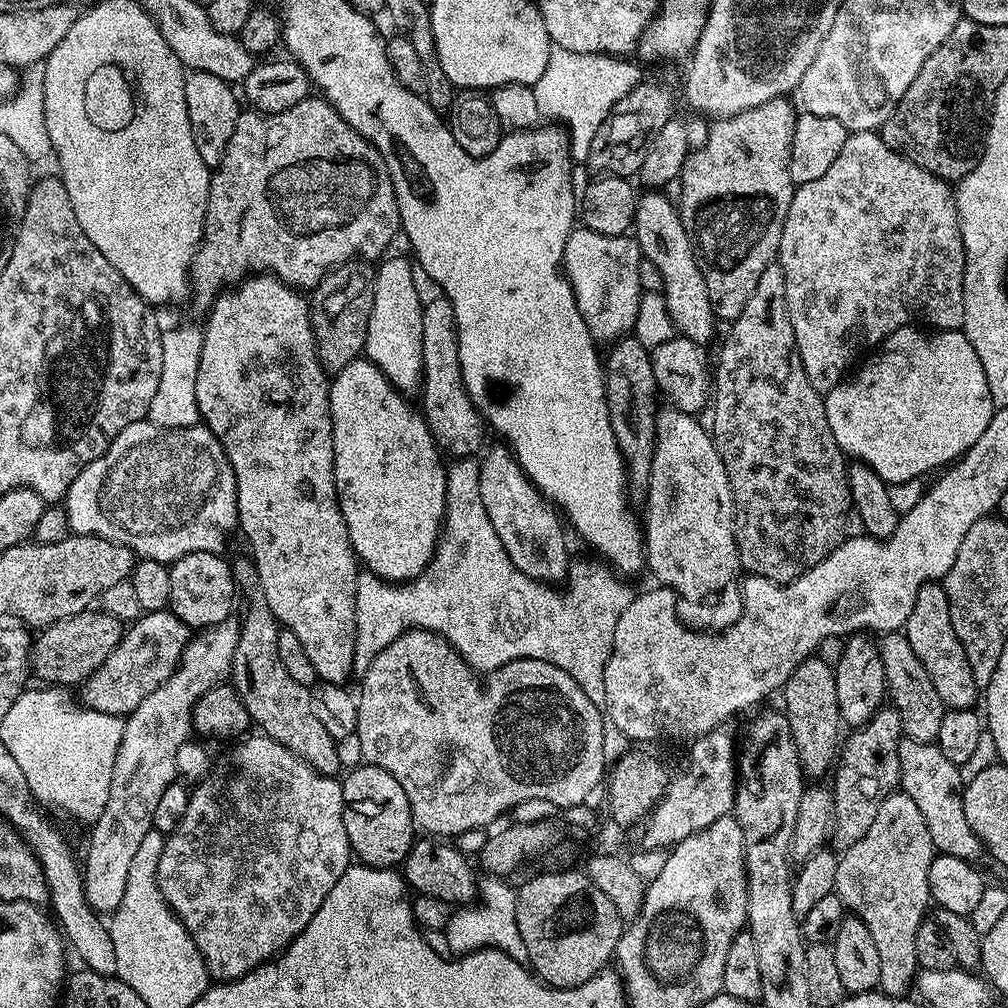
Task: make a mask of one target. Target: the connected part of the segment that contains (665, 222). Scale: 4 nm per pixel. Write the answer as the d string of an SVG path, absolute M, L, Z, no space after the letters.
M648 190L637 199L634 239L640 246L643 259L654 262L654 266L658 266L658 271L662 274L662 295L666 310L670 310L673 329L681 336L705 342L718 327L718 321L712 314L710 294L706 294L706 282L696 261L696 252L686 234L686 226L682 226L680 209L664 195L660 190Z

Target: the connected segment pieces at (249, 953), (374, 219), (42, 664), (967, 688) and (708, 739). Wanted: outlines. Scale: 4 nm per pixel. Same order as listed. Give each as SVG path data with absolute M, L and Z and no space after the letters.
M263 734L255 735L244 738L249 740L242 741L233 750L232 768L218 773L217 776L215 774L205 776L191 789L186 806L186 818L182 818L182 822L173 832L167 833L162 858L158 858L156 875L158 890L162 890L162 898L171 906L173 914L180 919L182 926L186 926L190 938L194 938L208 967L209 977L216 982L242 978L260 964L265 964L267 960L279 956L290 942L294 942L294 938L298 938L298 934L302 934L302 930L306 930L306 922L314 918L326 894L334 890L334 882L338 882L338 878L346 874L346 870L354 860L350 838L346 838L346 822L342 822L344 803L340 789L341 781L314 771L307 762L295 756L289 748L274 742L274 738Z
M309 98L298 102L298 106L290 106L290 110L281 112L258 112L255 110L241 111L236 120L234 134L224 151L222 162L212 172L210 182L210 194L206 206L206 218L204 219L204 237L200 239L200 248L192 259L192 271L190 273L190 300L193 300L201 310L211 308L217 296L225 291L226 286L235 286L252 274L271 274L292 285L297 290L312 290L320 283L320 279L338 264L344 264L359 254L363 259L372 262L383 257L389 251L392 239L401 231L400 215L398 214L398 202L394 194L394 182L390 182L388 168L384 164L382 154L367 138L358 134L328 105L323 98Z
M103 610L79 612L49 624L33 639L30 672L44 686L79 686L110 658L122 635L121 621Z
M943 583L924 584L922 590L918 590L914 610L910 610L910 618L902 632L908 637L914 654L918 654L918 662L926 666L926 674L930 674L930 682L934 682L934 690L938 690L938 698L942 698L944 705L948 708L976 708L978 689L974 674L970 674L970 662L966 662L966 650L962 642L958 642L958 634L954 634L954 622L950 622L950 602Z
M721 726L691 741L688 761L680 773L668 781L664 797L643 821L645 848L671 849L673 844L706 830L710 822L729 815L736 802L738 775L738 740L732 737L731 727Z

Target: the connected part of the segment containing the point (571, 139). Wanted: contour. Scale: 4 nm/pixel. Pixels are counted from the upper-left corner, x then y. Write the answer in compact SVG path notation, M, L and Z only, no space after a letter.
M553 47L549 54L549 61L546 62L546 68L542 70L542 76L538 82L531 85L534 94L534 102L538 102L538 110L545 121L555 122L563 127L568 133L568 151L572 154L573 161L587 161L590 142L594 142L594 134L598 134L598 126L606 122L606 118L612 115L614 106L634 90L642 79L640 73L641 65L639 63L631 64L631 59L619 58L616 56L606 56L603 52L594 54L578 54L574 50Z

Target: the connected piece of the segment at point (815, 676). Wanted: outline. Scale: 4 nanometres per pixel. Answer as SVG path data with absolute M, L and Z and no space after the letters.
M813 654L802 661L794 674L784 683L782 711L788 717L790 734L798 750L800 764L805 777L820 776L837 759L842 744L842 721L838 710L838 686L833 665L826 663L819 655Z

